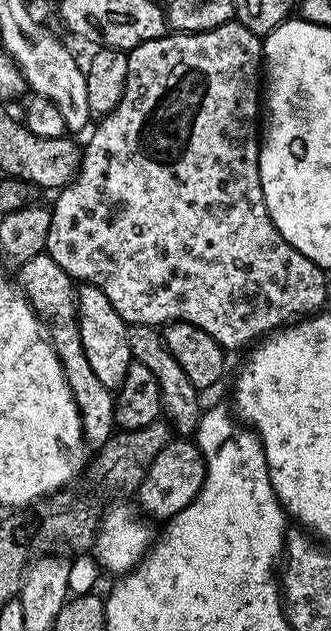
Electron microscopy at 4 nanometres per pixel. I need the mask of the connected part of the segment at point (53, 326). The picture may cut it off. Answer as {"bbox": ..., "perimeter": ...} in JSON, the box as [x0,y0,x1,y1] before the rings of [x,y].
{"bbox":[18,251,117,450],"perimeter":[[[47,251],[34,255],[25,265],[19,266],[18,284],[24,291],[25,297],[32,305],[37,317],[40,318],[46,336],[51,341],[54,351],[64,368],[64,374],[68,380],[68,386],[72,392],[72,397],[76,400],[76,406],[80,412],[80,422],[84,428],[85,442],[93,450],[102,447],[106,439],[110,439],[117,428],[114,407],[116,398],[113,390],[102,387],[101,381],[94,375],[90,362],[86,360],[86,347],[82,347],[82,335],[80,334],[80,324],[76,314],[76,290],[70,275],[50,259]]]}

